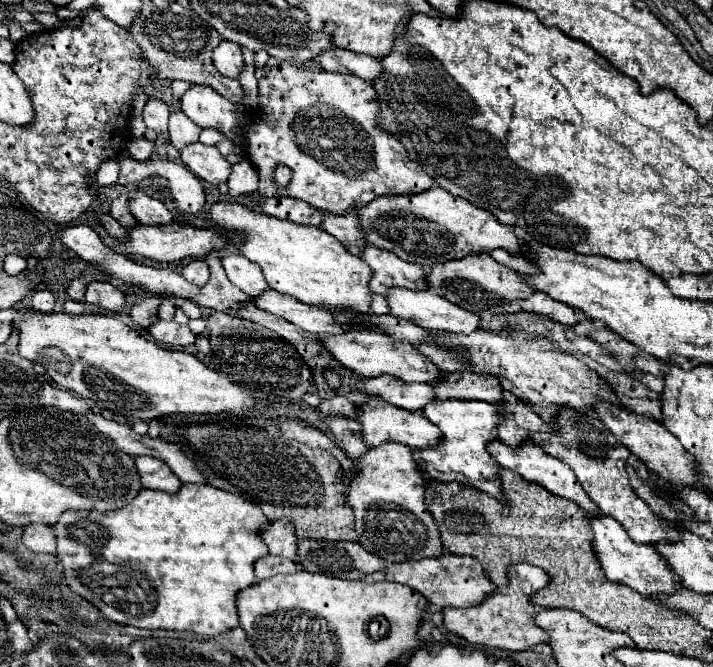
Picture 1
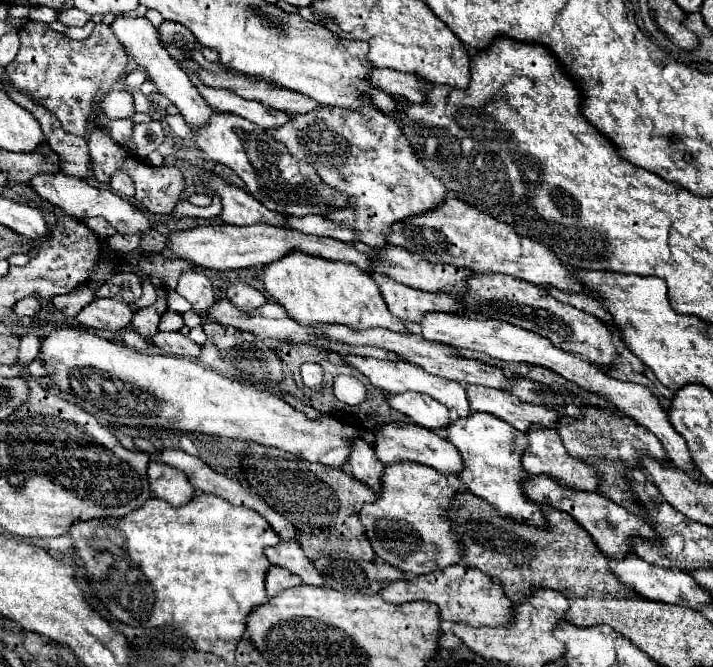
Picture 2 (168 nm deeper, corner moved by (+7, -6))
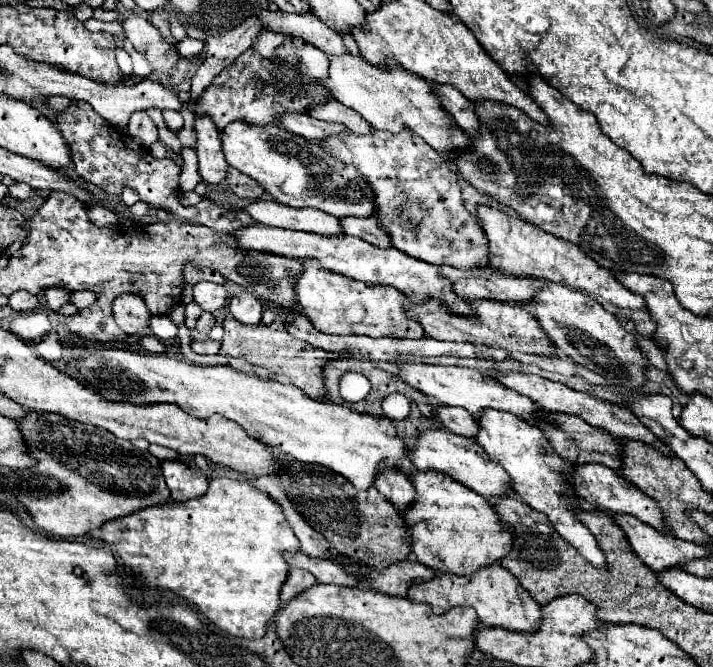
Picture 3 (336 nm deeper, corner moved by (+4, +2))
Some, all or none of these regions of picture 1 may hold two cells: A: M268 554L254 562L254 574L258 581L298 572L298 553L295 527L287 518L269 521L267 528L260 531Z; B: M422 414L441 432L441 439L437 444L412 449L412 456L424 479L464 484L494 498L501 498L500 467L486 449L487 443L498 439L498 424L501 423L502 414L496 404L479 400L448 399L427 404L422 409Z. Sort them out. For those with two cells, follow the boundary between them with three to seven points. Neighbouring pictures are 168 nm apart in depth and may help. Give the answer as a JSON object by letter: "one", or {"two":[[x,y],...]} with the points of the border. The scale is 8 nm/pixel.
{"A":{"two":[[268,553],[290,558],[297,563]]},"B":"one"}

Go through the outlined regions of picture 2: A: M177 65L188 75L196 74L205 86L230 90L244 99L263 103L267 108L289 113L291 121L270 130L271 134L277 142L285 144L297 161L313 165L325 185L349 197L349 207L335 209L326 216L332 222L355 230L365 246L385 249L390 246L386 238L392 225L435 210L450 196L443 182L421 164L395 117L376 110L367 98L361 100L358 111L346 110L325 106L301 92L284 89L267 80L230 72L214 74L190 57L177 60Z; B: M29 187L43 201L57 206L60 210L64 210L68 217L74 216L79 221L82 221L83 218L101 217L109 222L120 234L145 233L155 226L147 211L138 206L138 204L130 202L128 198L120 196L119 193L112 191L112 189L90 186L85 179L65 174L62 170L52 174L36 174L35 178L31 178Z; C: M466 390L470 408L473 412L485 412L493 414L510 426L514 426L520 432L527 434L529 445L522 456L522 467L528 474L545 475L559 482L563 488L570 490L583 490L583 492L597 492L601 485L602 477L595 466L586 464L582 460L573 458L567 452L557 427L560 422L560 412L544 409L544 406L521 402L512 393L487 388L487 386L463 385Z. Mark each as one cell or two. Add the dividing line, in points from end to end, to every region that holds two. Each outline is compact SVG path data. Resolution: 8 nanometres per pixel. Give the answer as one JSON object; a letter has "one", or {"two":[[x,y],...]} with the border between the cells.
{"A":{"two":[[325,106],[313,109],[307,113],[290,114]]},"B":"one","C":{"two":[[556,429],[533,425],[527,433]]}}

